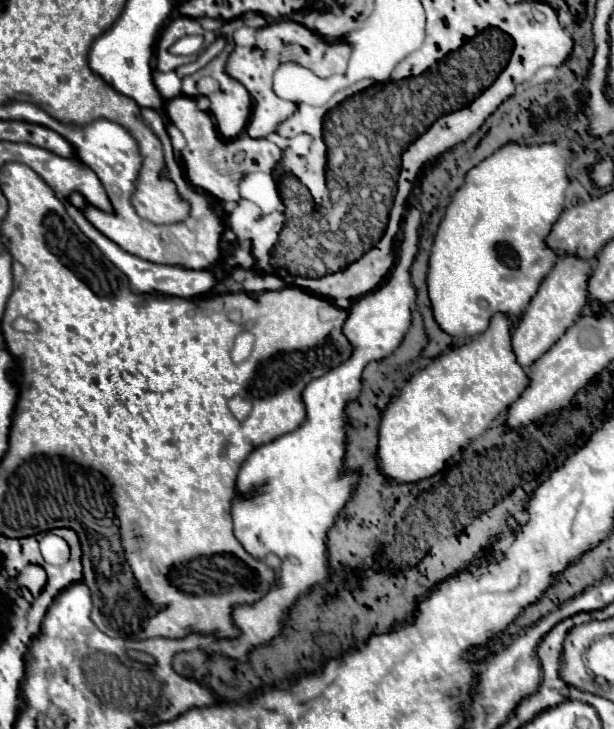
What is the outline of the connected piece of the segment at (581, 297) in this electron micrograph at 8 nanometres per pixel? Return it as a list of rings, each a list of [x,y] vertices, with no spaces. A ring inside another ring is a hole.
[[[561,254],[559,256],[557,264],[549,272],[549,276],[543,280],[537,294],[531,298],[517,328],[513,330],[513,350],[517,354],[519,364],[523,364],[523,366],[533,364],[581,316],[581,312],[589,304],[589,296],[587,296],[589,276],[591,276],[591,262],[589,260],[583,260],[575,254]]]

